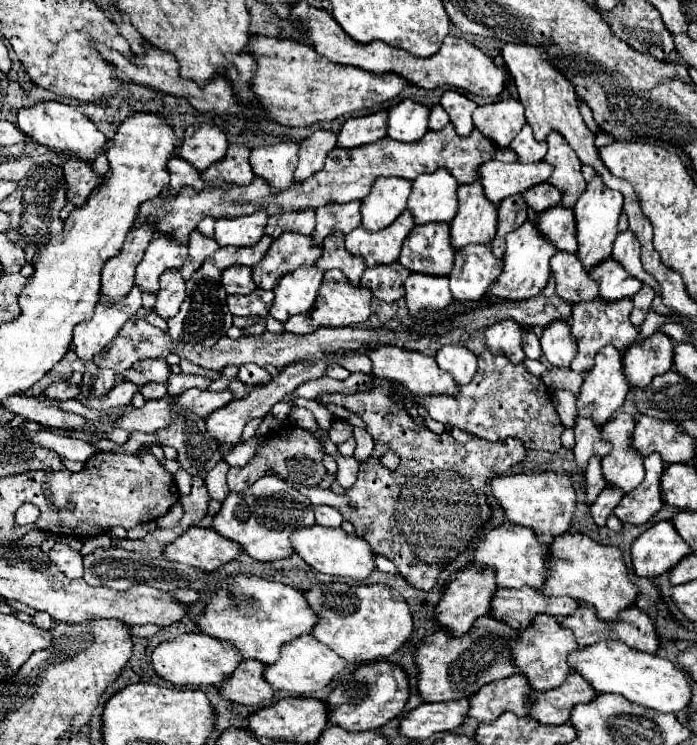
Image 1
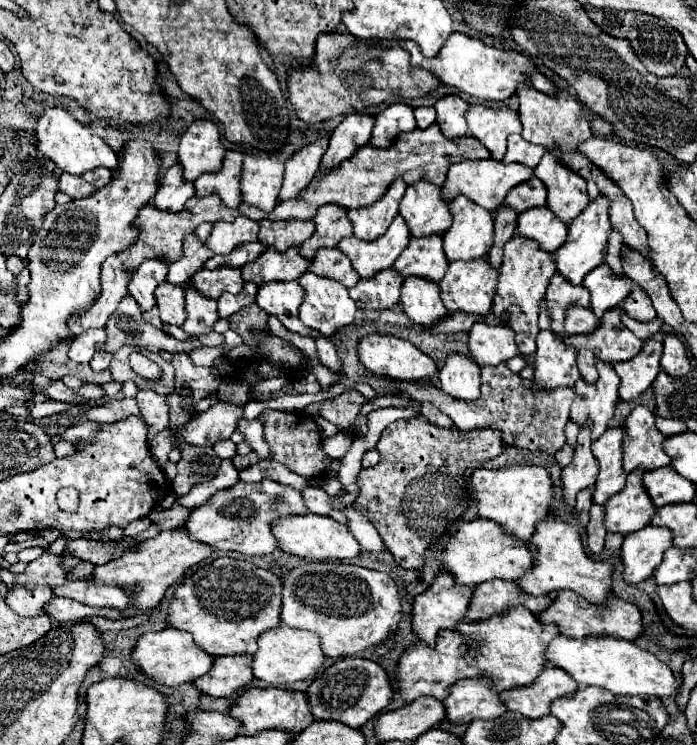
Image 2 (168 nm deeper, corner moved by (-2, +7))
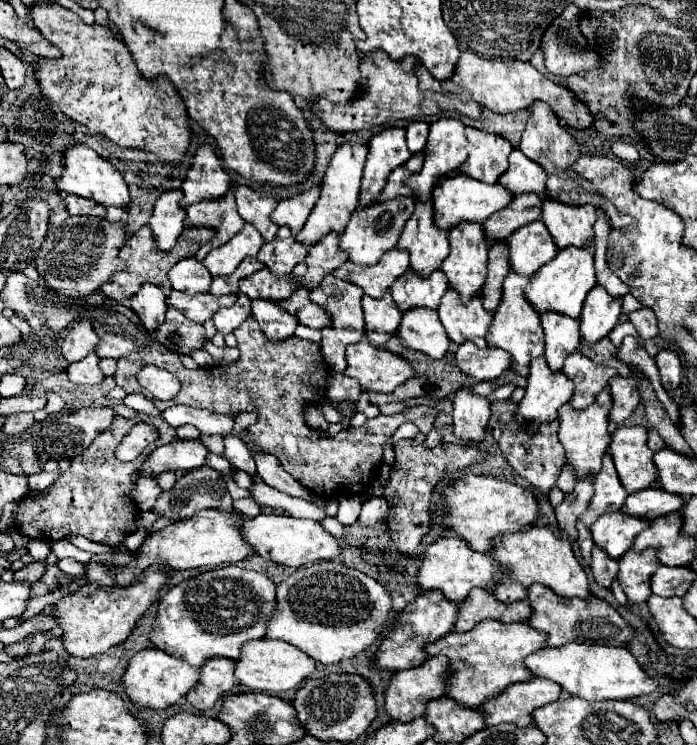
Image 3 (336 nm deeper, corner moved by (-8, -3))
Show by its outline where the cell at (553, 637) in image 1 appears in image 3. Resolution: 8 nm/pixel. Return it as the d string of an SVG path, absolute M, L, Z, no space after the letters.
M484 619L472 631L450 631L434 643L428 643L426 653L430 657L444 655L448 659L450 671L446 675L446 697L474 709L484 699L502 693L508 685L528 681L530 671L524 667L524 657L542 647L546 647L546 635L542 635L542 631L530 627L528 623L502 623Z

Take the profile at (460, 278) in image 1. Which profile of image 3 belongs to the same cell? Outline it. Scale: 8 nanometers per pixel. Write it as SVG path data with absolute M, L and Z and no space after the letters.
M448 289L438 307L440 323L454 343L472 341L478 347L486 347L484 335L492 323L492 313L482 307L482 299L474 297L468 303L462 303L454 289Z

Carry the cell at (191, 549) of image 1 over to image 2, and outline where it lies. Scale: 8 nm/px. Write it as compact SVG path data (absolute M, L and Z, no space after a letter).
M180 527L180 529L172 529L172 531L162 531L158 537L138 543L134 549L126 551L120 559L110 561L106 565L98 565L92 573L92 581L106 583L106 585L122 585L122 587L140 585L138 599L134 601L134 605L130 609L124 611L126 617L132 617L136 613L156 607L162 601L168 587L180 583L182 575L190 567L198 565L200 561L208 559L210 555L212 555L210 545L202 545L202 543L190 539L188 531L184 527Z

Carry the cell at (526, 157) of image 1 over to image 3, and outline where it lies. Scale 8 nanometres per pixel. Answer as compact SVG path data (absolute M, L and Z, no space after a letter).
M514 149L510 153L510 167L498 179L498 183L506 187L512 195L520 195L520 193L542 195L546 185L546 173L538 163L528 159L520 149Z

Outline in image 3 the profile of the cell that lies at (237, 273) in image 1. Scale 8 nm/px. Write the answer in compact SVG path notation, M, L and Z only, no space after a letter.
M172 291L170 297L166 299L166 305L174 307L176 311L186 315L194 323L204 323L204 321L212 319L212 315L220 307L230 307L234 301L236 301L236 295L216 297L216 295L210 295L210 293L186 295L182 291Z

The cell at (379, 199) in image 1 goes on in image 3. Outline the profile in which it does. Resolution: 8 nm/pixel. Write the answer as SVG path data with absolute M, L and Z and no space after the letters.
M398 197L382 203L374 203L366 209L356 209L350 217L344 235L340 237L340 249L348 253L348 259L356 265L374 265L380 261L380 257L394 249L402 227L406 225L406 219L410 219L414 211L414 201L410 197Z

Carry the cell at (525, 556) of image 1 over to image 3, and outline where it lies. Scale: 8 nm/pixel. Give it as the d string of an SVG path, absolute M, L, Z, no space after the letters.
M440 537L432 545L428 545L422 555L422 565L418 569L418 585L424 591L442 591L444 597L452 603L462 603L472 587L494 589L498 585L498 561L490 553L472 551L460 537Z

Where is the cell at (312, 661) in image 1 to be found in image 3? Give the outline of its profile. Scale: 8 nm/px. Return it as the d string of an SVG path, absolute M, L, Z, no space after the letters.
M256 639L250 643L244 643L242 655L236 661L236 679L242 685L248 685L252 691L266 691L266 693L280 693L300 687L300 683L314 673L314 659L310 659L306 653L296 649L290 643L284 641L270 641L270 639Z

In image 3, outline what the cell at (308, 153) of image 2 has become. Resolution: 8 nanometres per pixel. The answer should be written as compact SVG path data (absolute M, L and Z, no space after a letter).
M312 187L308 193L302 193L302 195L296 195L296 197L290 197L290 199L284 199L278 203L278 207L274 209L274 213L270 215L270 219L282 227L290 227L290 231L294 231L294 235L304 227L312 207L316 205L320 197L320 187Z

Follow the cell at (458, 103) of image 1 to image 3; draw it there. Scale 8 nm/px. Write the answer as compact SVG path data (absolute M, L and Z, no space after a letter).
M438 119L436 123L430 125L430 133L428 133L428 143L422 151L424 155L424 163L422 163L422 169L418 173L414 173L412 177L408 177L406 181L406 187L412 189L414 193L414 201L416 203L424 203L424 201L430 201L432 197L432 189L436 185L436 181L444 175L448 175L450 171L458 169L466 157L468 157L468 149L466 149L468 141L464 137L464 125L458 121L458 119Z

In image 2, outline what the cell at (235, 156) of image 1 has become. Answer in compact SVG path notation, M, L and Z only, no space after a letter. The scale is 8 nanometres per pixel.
M228 149L220 171L204 173L194 181L196 195L204 197L204 195L216 193L216 195L222 197L222 201L228 207L238 207L242 203L240 201L240 169L242 169L242 161L244 161L244 153Z

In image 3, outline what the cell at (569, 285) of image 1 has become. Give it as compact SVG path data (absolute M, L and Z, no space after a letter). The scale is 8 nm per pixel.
M542 313L542 329L546 341L546 363L552 371L560 371L568 355L580 345L580 323L560 313Z

